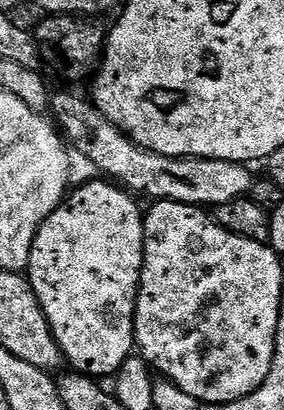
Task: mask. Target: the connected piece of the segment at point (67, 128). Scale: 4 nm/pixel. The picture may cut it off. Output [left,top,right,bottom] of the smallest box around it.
[50,91,254,210]

